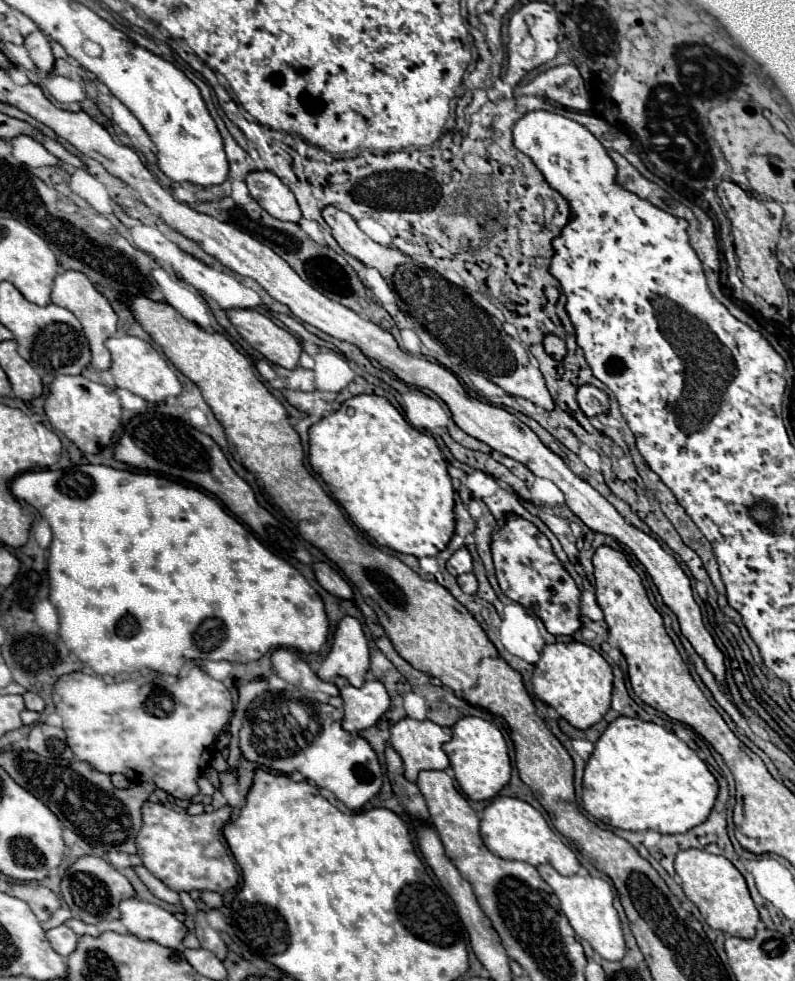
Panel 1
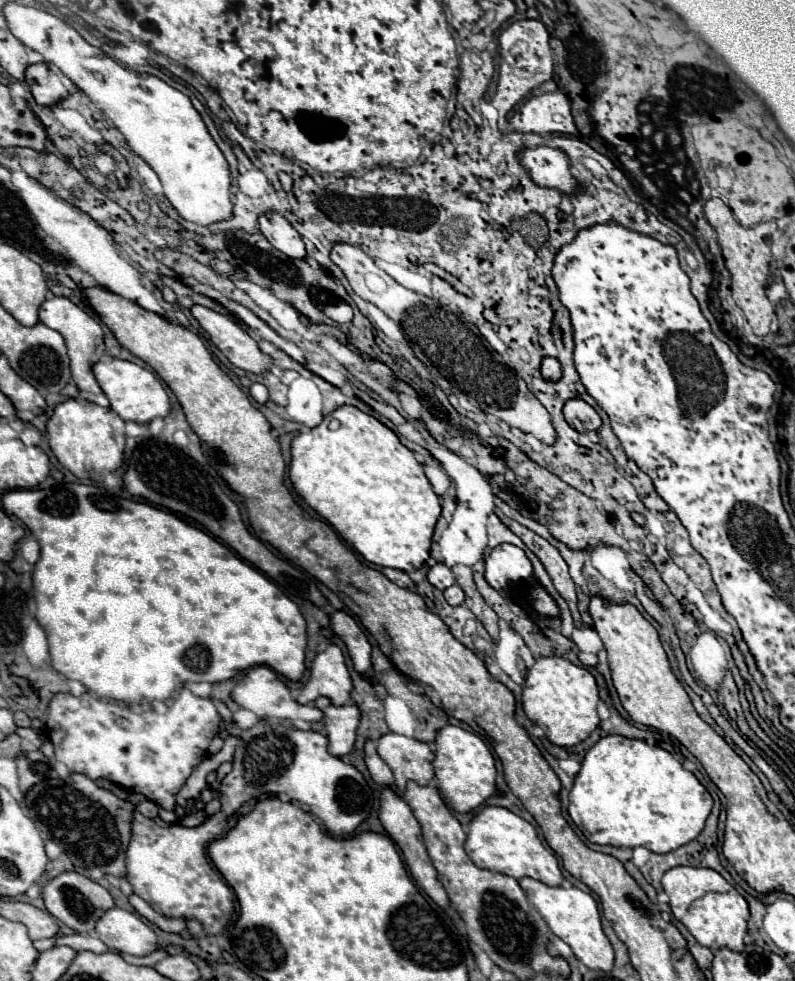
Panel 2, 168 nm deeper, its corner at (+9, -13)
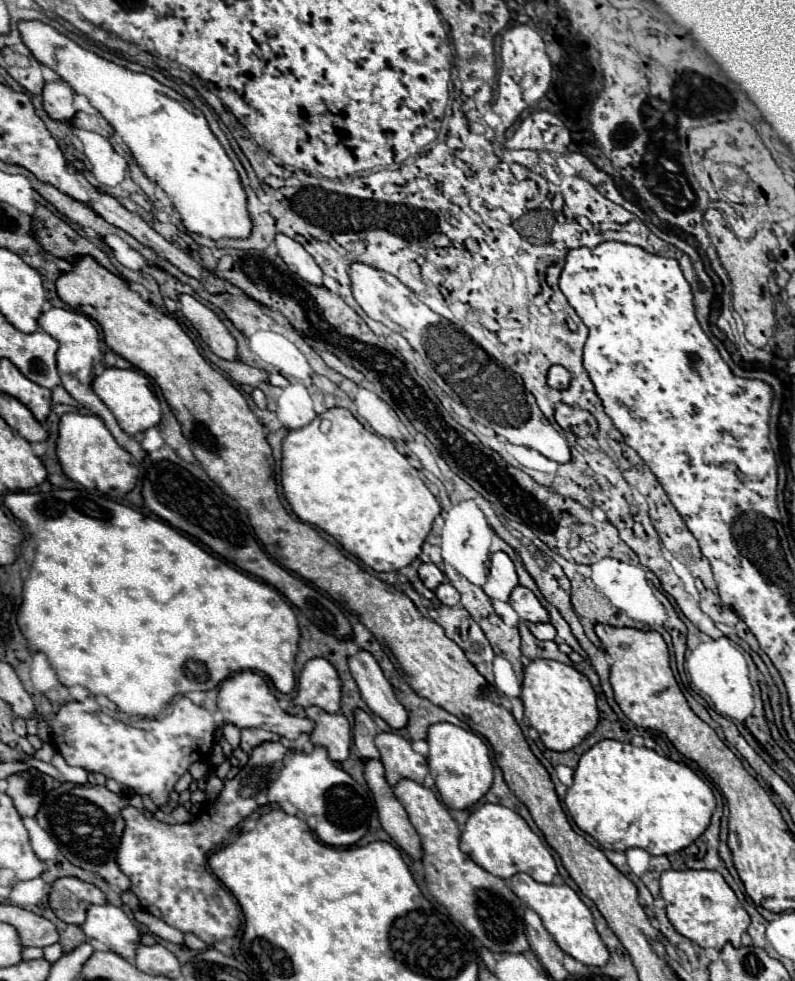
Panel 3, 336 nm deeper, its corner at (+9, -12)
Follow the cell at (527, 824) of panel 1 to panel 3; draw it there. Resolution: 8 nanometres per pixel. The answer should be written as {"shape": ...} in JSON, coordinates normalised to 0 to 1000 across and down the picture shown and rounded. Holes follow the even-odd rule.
{"shape":[[[609,819],[601,823],[586,837],[581,845],[579,865],[589,870],[596,880],[609,884],[614,890],[639,896],[647,890],[664,890],[677,900],[694,900],[697,892],[702,890],[699,879],[689,863],[679,857],[679,853],[664,843],[664,839],[644,825],[634,821]]]}

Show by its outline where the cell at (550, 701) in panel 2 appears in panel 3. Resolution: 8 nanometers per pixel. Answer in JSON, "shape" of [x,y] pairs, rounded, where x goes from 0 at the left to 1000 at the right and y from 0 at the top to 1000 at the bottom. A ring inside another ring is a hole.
{"shape":[[[674,672],[659,682],[657,708],[659,729],[667,739],[677,745],[687,764],[694,766],[717,766],[732,757],[732,753],[745,747],[752,739],[752,723],[750,723],[750,706],[742,694],[727,686],[722,680],[692,674]]]}

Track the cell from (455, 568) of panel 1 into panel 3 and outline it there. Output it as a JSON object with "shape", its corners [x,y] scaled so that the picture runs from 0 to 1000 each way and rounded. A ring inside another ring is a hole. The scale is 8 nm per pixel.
{"shape":[[[531,574],[526,580],[526,586],[538,600],[548,600],[558,592],[558,584],[546,574]]]}

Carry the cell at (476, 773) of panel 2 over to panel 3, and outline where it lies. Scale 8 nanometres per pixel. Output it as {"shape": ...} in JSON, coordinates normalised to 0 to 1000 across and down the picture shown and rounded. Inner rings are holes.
{"shape":[[[546,737],[538,743],[538,761],[541,790],[548,794],[548,804],[564,825],[589,825],[614,808],[619,800],[619,778],[614,761],[601,749],[569,737]]]}

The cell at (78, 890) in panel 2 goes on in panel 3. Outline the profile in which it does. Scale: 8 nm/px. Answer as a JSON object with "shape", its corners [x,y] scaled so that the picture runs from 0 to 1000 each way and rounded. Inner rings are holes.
{"shape":[[[78,894],[65,902],[63,927],[83,941],[103,943],[108,937],[108,925],[116,920],[131,923],[133,912],[113,900],[96,894]]]}

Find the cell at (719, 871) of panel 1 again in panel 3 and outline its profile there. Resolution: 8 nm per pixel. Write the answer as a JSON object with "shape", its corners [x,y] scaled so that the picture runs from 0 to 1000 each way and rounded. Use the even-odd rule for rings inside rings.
{"shape":[[[835,888],[830,894],[830,912],[838,918],[838,933],[840,939],[848,943],[848,947],[860,953],[863,957],[873,959],[881,965],[896,965],[896,967],[908,967],[916,959],[923,965],[931,965],[931,953],[941,947],[943,935],[936,929],[933,923],[928,923],[928,914],[923,908],[916,904],[911,894],[903,888]]]}

